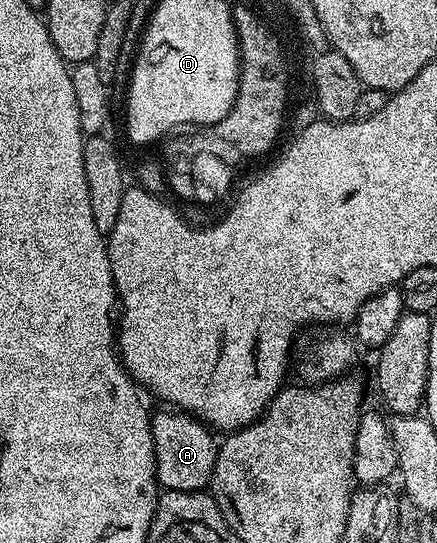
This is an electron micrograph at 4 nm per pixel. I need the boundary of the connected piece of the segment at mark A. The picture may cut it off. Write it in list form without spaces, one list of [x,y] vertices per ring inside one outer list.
[[[169,407],[162,410],[162,413],[154,412],[151,417],[158,486],[165,491],[188,493],[208,490],[213,480],[219,448],[218,442],[213,442],[214,434],[205,422],[190,417],[188,413],[174,411]]]

